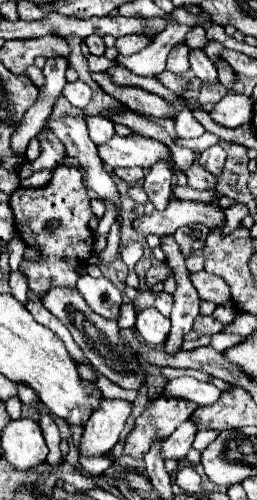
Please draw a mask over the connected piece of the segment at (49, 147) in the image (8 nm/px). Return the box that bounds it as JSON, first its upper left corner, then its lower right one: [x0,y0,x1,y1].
[31,132,65,172]

